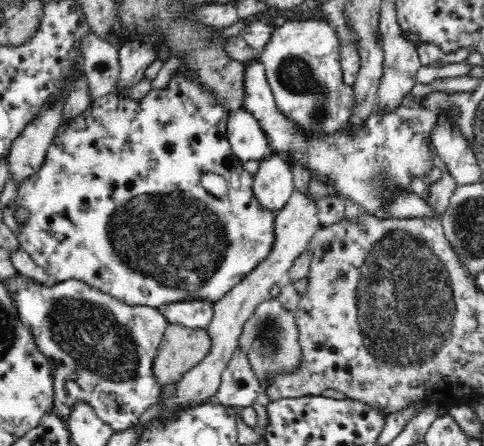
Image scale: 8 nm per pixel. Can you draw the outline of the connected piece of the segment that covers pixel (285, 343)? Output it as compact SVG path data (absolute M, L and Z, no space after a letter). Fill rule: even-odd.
M274 296L264 299L254 307L252 316L244 322L244 326L237 340L237 350L245 354L259 382L256 391L256 402L266 406L271 400L268 388L276 376L292 374L302 366L302 345L300 345L300 328L297 324L295 311L290 310Z

